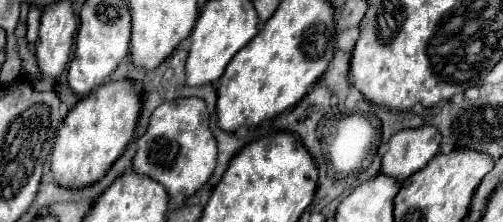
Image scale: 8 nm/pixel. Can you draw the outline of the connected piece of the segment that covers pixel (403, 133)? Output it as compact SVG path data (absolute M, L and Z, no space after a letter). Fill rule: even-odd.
M436 126L400 130L388 142L388 152L382 158L382 172L404 180L422 170L440 150L442 134Z

